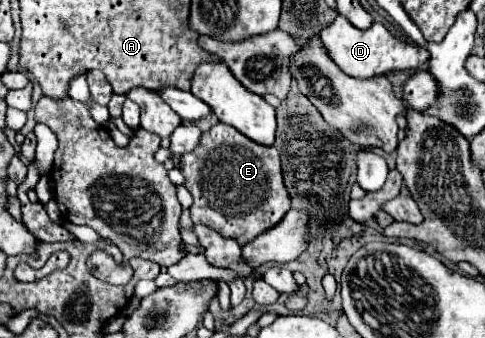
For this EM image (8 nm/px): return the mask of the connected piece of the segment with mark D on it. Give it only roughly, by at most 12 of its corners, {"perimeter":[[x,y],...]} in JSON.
{"perimeter":[[336,16],[320,30],[330,58],[350,76],[416,70],[430,56]]}

